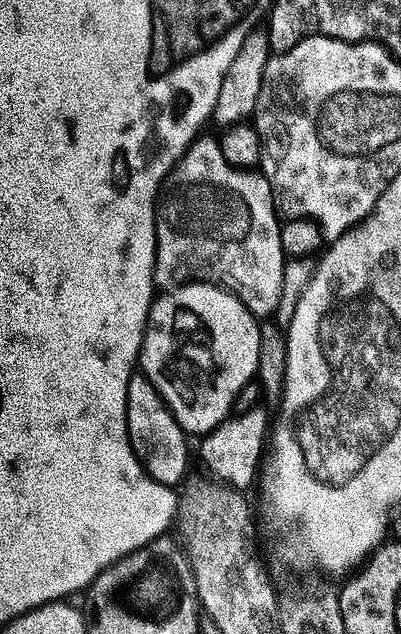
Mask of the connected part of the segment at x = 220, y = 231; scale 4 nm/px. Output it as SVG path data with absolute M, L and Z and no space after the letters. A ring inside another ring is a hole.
M252 171L254 199L242 193L216 185L210 181L188 181L169 179L160 192L156 208L158 216L158 256L154 270L154 286L163 292L174 291L188 283L212 283L233 291L236 298L246 304L255 317L274 317L284 290L285 269L288 256L281 245L283 224L278 221L279 208L276 196L265 175Z

